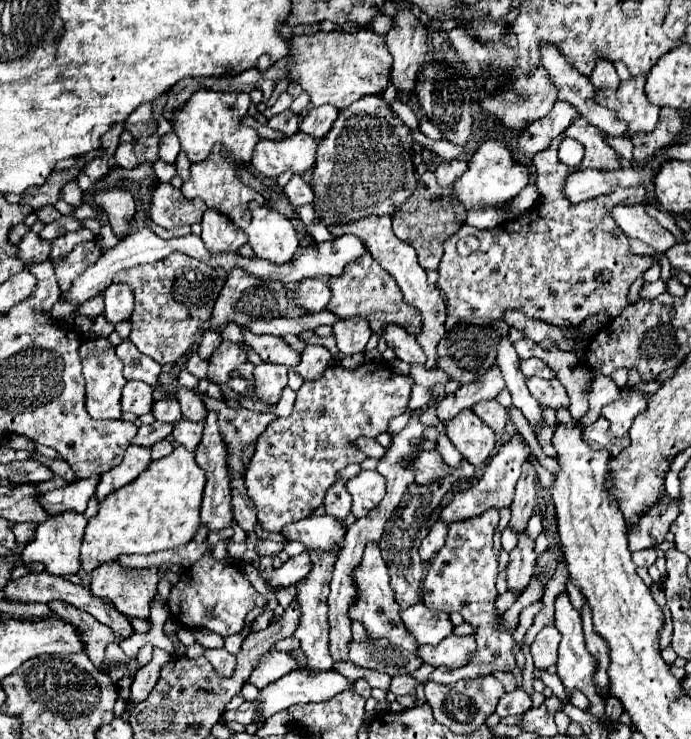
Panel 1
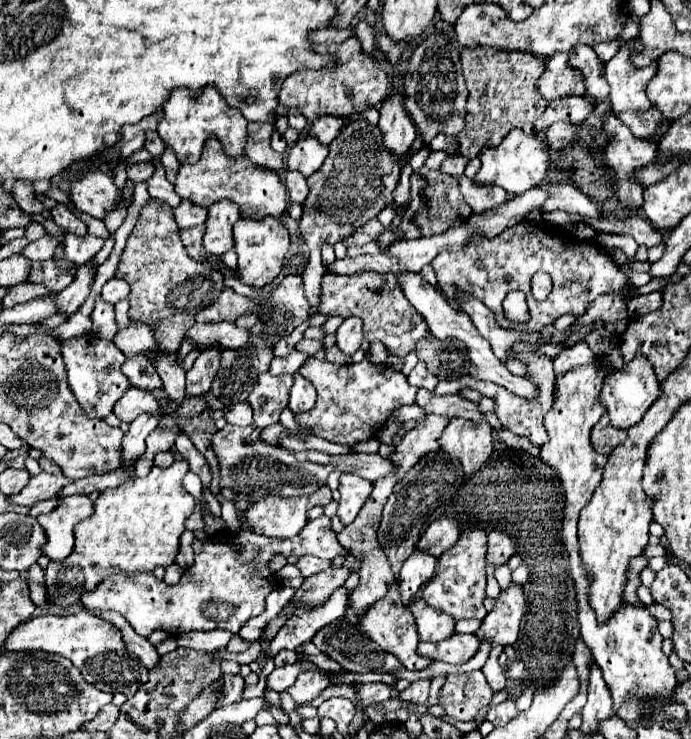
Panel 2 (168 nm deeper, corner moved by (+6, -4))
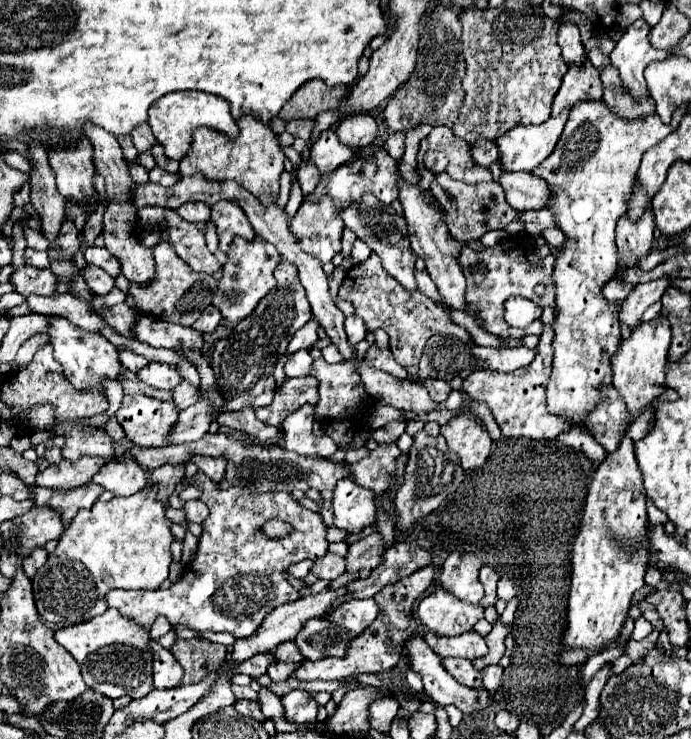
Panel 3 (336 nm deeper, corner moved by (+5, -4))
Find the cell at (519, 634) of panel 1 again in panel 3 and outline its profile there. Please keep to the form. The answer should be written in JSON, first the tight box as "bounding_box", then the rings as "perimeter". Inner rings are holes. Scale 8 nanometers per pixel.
{"bounding_box":[481,664,503,692],"perimeter":[[[497,664],[497,666],[487,666],[485,670],[481,670],[481,680],[483,680],[483,688],[493,692],[499,688],[501,684],[501,676],[503,676],[503,668]]]}

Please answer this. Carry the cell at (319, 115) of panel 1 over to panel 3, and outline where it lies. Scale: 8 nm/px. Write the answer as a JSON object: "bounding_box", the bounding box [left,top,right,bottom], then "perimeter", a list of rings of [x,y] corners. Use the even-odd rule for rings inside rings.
{"bounding_box":[335,114,377,148],"perimeter":[[[369,114],[351,116],[341,124],[337,124],[335,132],[341,138],[341,142],[345,142],[347,146],[363,148],[373,144],[373,140],[377,138],[377,124],[375,124],[375,118]]]}

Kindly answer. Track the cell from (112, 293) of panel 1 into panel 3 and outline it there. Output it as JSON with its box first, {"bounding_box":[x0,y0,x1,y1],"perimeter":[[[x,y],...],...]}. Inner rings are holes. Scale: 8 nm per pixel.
{"bounding_box":[83,264,115,294],"perimeter":[[[87,264],[85,270],[83,270],[83,278],[85,278],[85,284],[87,288],[93,292],[93,294],[107,294],[113,286],[115,286],[115,280],[109,278],[109,274],[105,274],[105,270],[93,266],[93,264]]]}

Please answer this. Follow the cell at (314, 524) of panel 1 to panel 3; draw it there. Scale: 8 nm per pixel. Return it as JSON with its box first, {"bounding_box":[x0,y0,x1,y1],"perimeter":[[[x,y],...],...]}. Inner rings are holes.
{"bounding_box":[105,472,327,638],"perimeter":[[[201,472],[195,478],[195,486],[201,492],[199,500],[209,508],[209,516],[203,522],[195,558],[185,568],[181,580],[167,590],[111,590],[105,600],[111,608],[117,608],[147,628],[163,614],[171,626],[199,626],[193,630],[229,632],[235,638],[247,638],[277,606],[301,598],[287,582],[285,572],[295,562],[305,558],[317,560],[327,554],[325,522],[317,512],[303,508],[287,492],[255,494],[241,486],[223,490]],[[273,518],[289,522],[293,532],[283,538],[265,536],[261,528]]]}

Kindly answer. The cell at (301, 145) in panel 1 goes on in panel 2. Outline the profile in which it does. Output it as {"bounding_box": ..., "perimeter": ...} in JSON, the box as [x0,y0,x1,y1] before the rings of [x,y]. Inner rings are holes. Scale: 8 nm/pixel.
{"bounding_box":[286,136,328,176],"perimeter":[[[306,136],[306,138],[300,138],[290,148],[290,152],[286,154],[286,166],[288,170],[296,170],[304,176],[310,176],[322,166],[326,156],[328,156],[328,146],[320,144],[316,138]]]}

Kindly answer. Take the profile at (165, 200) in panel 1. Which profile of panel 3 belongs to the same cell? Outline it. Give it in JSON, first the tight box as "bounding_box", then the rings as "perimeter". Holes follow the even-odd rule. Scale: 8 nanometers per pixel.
{"bounding_box":[177,202,211,222],"perimeter":[[[187,202],[187,204],[179,206],[177,212],[187,222],[207,222],[209,216],[211,216],[211,208],[205,202]]]}

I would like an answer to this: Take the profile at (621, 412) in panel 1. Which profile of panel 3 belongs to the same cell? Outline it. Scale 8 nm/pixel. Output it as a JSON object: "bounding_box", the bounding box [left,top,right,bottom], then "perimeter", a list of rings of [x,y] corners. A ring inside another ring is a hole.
{"bounding_box":[611,316,671,414],"perimeter":[[[657,316],[649,322],[643,322],[629,338],[621,340],[617,354],[611,360],[613,366],[613,386],[621,394],[631,414],[639,414],[645,410],[655,398],[663,394],[663,380],[665,380],[665,364],[667,364],[667,350],[671,344],[671,328],[665,316]]]}

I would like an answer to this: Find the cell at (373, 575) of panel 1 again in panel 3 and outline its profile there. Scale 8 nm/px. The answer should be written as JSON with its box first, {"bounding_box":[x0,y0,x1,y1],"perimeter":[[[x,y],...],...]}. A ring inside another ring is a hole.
{"bounding_box":[405,636,493,714],"perimeter":[[[413,636],[407,644],[405,644],[405,654],[409,654],[411,660],[411,668],[415,672],[421,674],[423,678],[423,686],[425,686],[425,694],[437,704],[437,706],[457,706],[463,714],[477,714],[481,710],[487,710],[493,704],[493,698],[489,696],[489,692],[485,688],[481,690],[473,690],[469,686],[459,684],[455,678],[451,678],[451,674],[441,666],[441,656],[437,656],[433,650],[429,650],[429,646],[423,642],[421,636]]]}

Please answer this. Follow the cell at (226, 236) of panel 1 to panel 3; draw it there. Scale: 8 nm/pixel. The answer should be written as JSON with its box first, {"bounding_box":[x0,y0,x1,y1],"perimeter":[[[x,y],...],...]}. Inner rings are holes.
{"bounding_box":[211,202,255,252],"perimeter":[[[217,202],[211,206],[211,220],[217,224],[219,234],[219,250],[227,252],[227,246],[233,242],[235,236],[241,236],[245,240],[255,238],[253,226],[249,226],[249,220],[245,218],[245,212],[237,206],[237,202]]]}

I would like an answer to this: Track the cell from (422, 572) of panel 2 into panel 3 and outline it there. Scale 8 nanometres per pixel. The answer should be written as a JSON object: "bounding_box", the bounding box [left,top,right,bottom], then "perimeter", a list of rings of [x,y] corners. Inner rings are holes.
{"bounding_box":[293,566,433,680],"perimeter":[[[425,566],[411,576],[399,580],[397,584],[385,586],[381,592],[375,594],[375,602],[379,604],[379,616],[375,622],[355,640],[349,642],[349,648],[345,652],[345,658],[321,658],[317,662],[305,660],[301,668],[293,674],[297,680],[343,680],[347,676],[355,676],[361,672],[387,672],[395,668],[395,664],[401,658],[401,650],[405,642],[417,634],[419,622],[413,618],[413,604],[415,600],[431,586],[433,582],[433,566]]]}

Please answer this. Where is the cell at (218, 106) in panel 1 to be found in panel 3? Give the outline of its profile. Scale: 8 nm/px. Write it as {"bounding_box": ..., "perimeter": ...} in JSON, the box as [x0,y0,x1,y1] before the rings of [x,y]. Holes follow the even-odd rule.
{"bounding_box":[149,92,237,160],"perimeter":[[[173,92],[161,96],[149,108],[149,126],[157,138],[157,142],[165,148],[165,156],[173,160],[181,160],[191,146],[191,134],[199,126],[207,126],[219,130],[229,136],[237,136],[237,122],[229,112],[229,104],[223,98],[205,92]]]}

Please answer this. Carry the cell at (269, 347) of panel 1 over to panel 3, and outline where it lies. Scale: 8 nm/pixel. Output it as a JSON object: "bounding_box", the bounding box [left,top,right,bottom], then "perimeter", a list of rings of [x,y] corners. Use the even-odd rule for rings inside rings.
{"bounding_box":[285,350,313,378],"perimeter":[[[299,350],[295,354],[291,354],[287,360],[285,360],[285,374],[289,378],[297,378],[297,376],[307,376],[311,372],[311,364],[313,364],[313,358],[307,350]]]}

